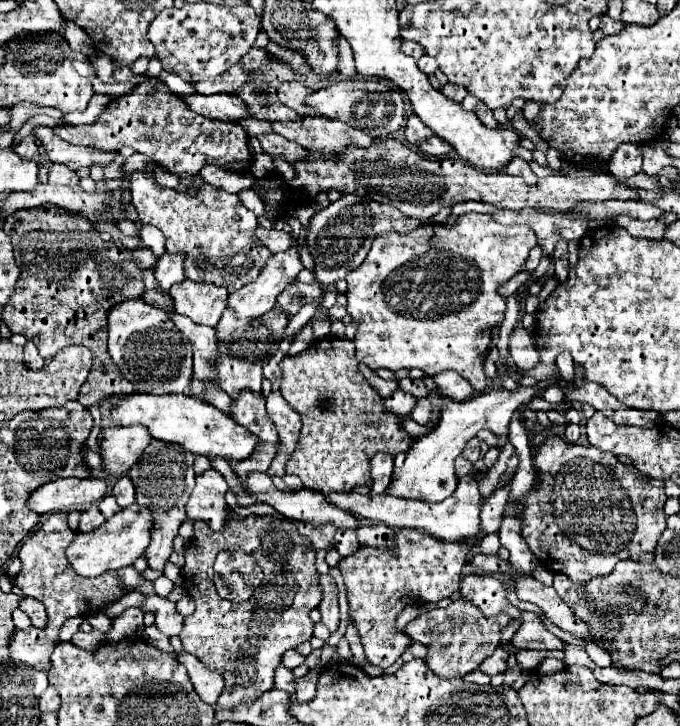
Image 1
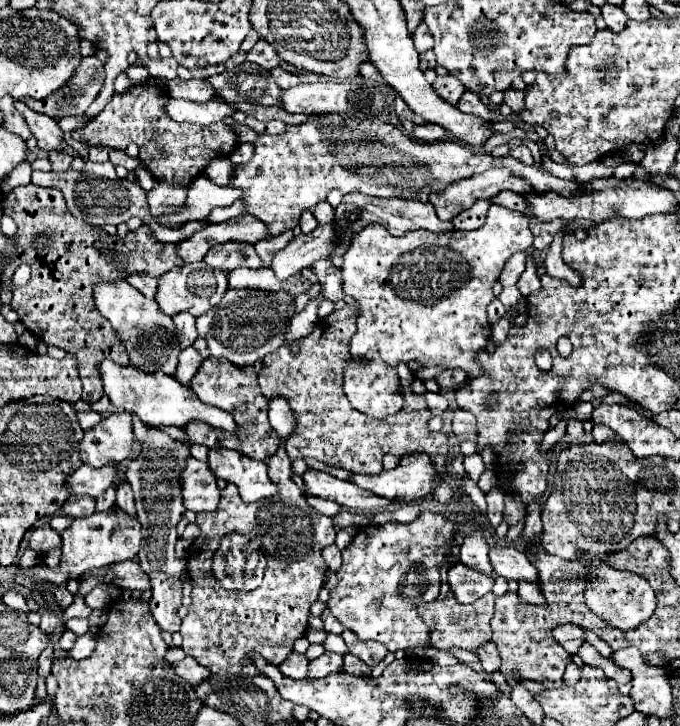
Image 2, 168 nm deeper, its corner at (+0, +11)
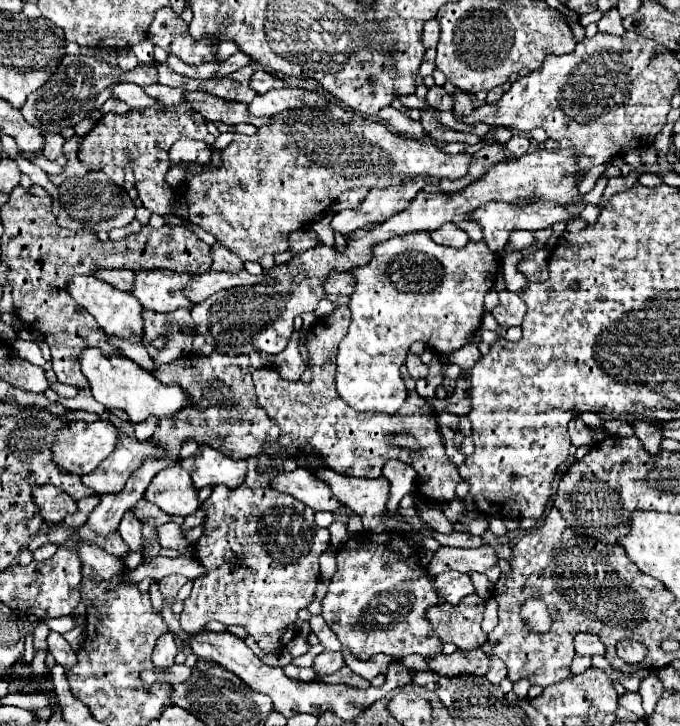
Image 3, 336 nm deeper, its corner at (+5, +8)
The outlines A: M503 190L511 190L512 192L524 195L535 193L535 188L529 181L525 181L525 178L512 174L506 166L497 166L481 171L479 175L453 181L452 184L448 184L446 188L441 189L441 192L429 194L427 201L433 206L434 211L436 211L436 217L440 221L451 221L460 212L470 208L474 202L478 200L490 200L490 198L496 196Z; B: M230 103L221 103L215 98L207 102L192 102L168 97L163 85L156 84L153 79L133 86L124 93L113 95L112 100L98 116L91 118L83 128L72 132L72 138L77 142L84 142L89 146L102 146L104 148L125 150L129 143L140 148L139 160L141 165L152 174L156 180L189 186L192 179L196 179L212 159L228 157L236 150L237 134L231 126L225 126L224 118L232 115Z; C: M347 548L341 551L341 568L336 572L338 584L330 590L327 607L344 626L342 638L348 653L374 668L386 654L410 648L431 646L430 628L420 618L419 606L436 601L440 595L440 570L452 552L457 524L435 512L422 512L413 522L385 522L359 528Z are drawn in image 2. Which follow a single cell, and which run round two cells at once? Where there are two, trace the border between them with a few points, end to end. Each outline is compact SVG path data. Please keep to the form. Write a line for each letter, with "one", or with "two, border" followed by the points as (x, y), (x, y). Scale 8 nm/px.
A: one
B: two, border (169, 97), (163, 103), (162, 109), (176, 121), (200, 125), (221, 121)
C: two, border (345, 629), (350, 630), (362, 642), (367, 640), (379, 641), (389, 651)

